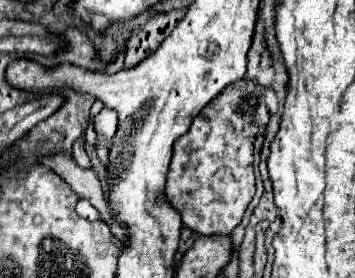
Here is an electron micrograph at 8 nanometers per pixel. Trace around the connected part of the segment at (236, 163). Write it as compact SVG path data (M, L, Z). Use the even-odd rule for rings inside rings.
M239 80L225 88L201 114L193 120L189 132L175 142L173 160L167 174L167 198L177 210L181 210L183 224L199 234L229 234L239 222L241 216L255 194L255 176L253 176L253 140L259 130L265 130L269 122L269 110L261 102L257 84L249 80Z

